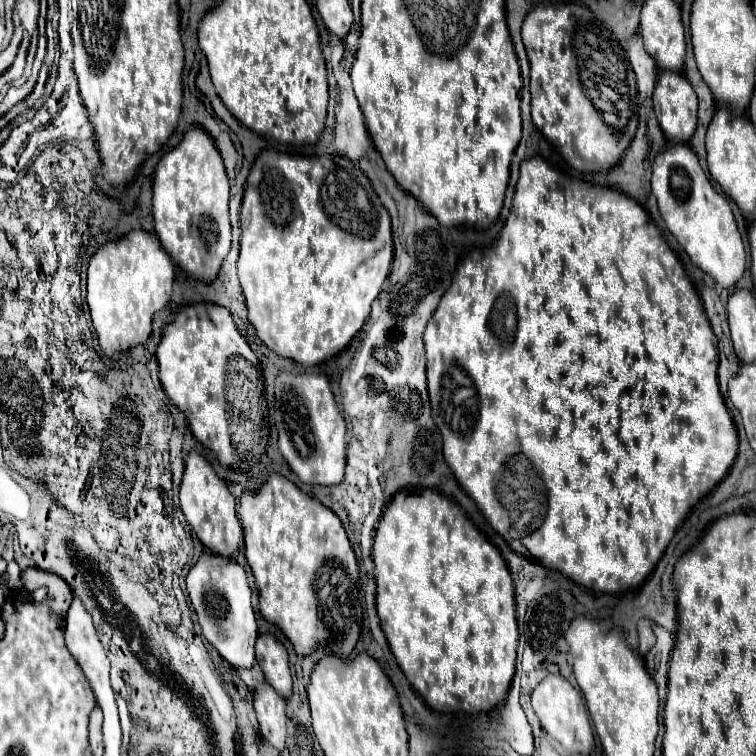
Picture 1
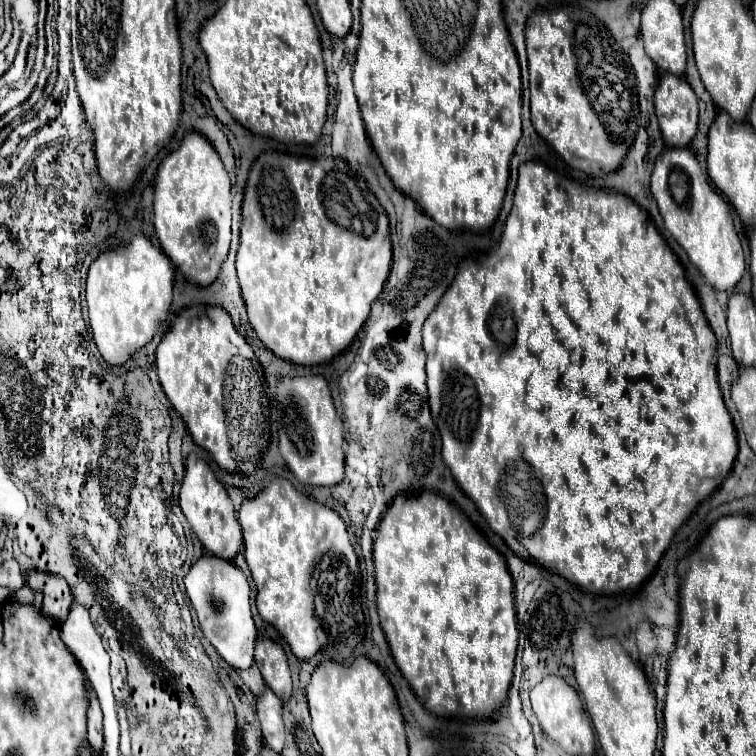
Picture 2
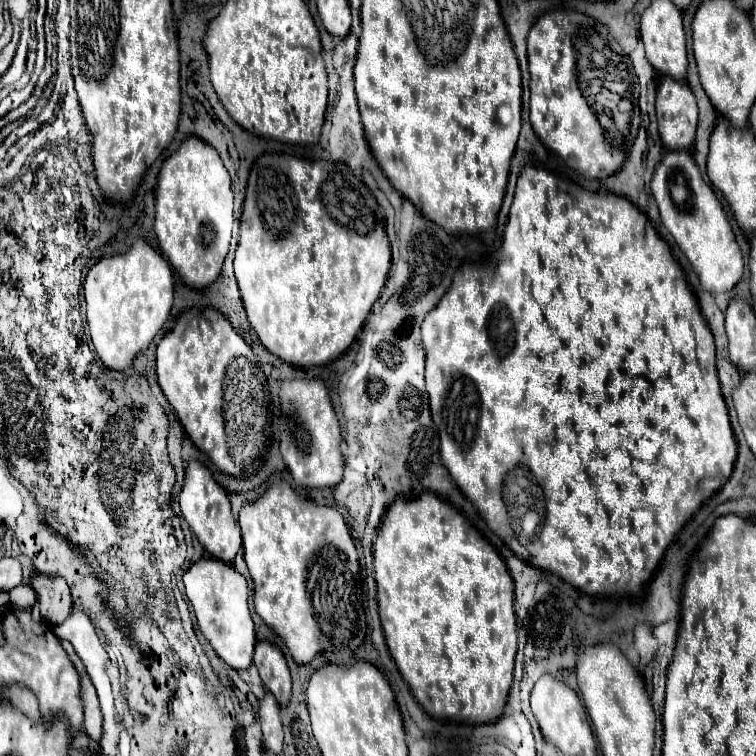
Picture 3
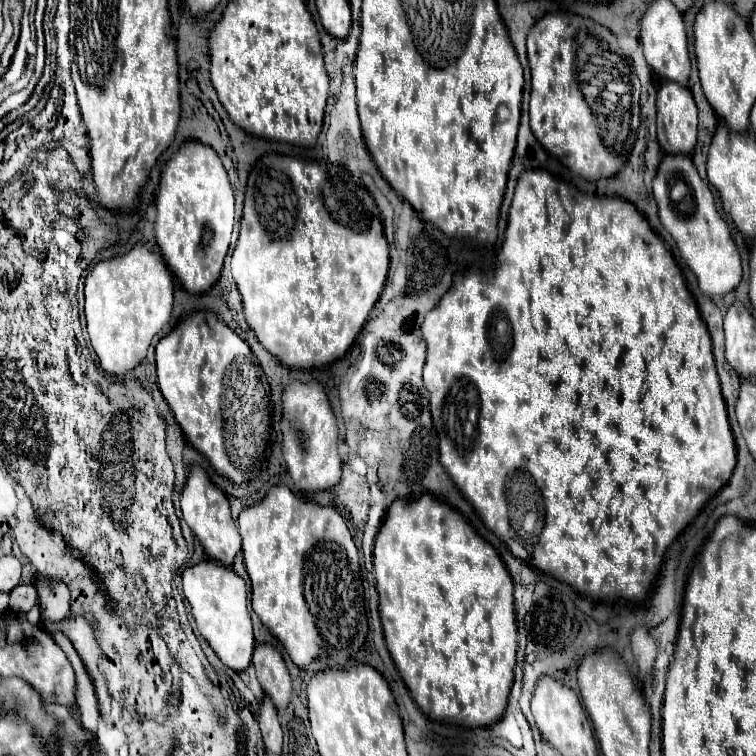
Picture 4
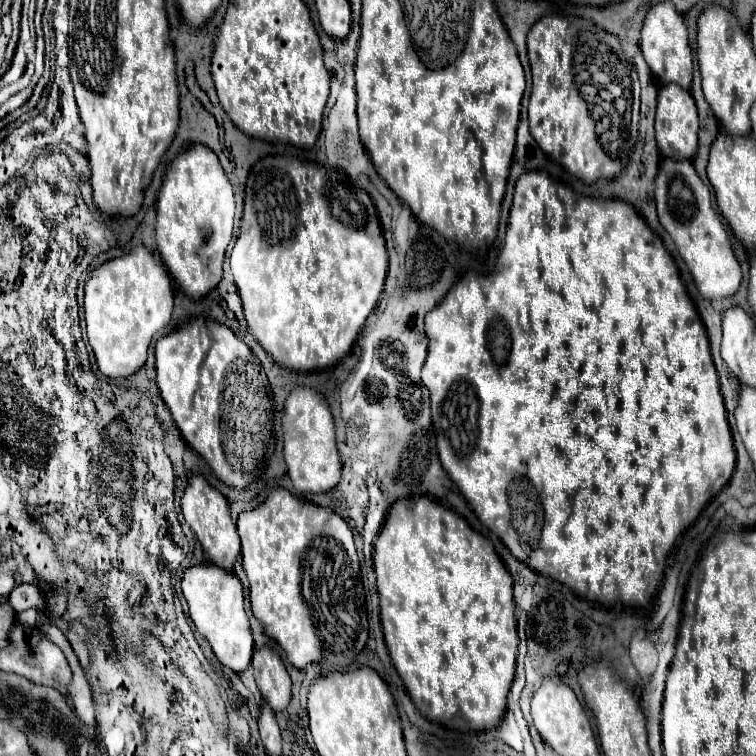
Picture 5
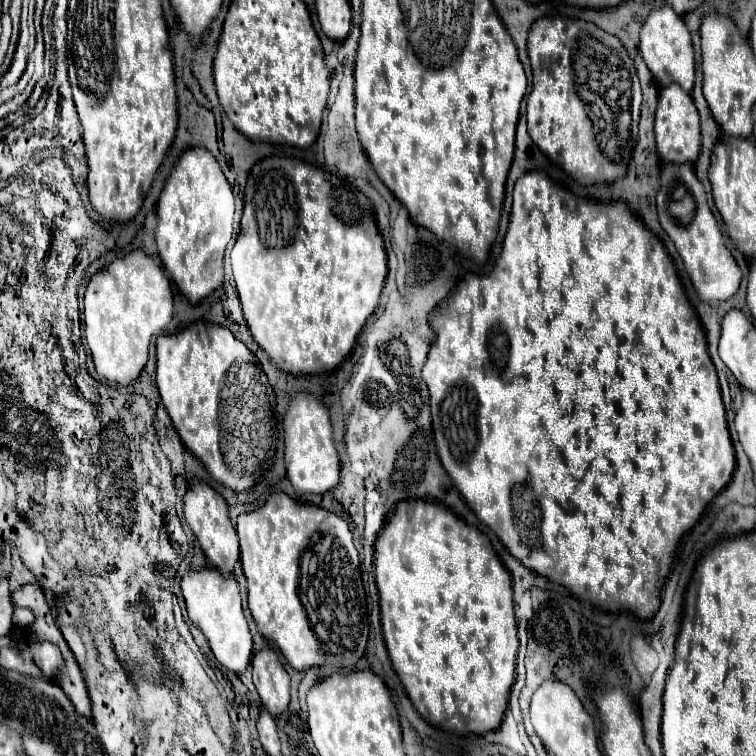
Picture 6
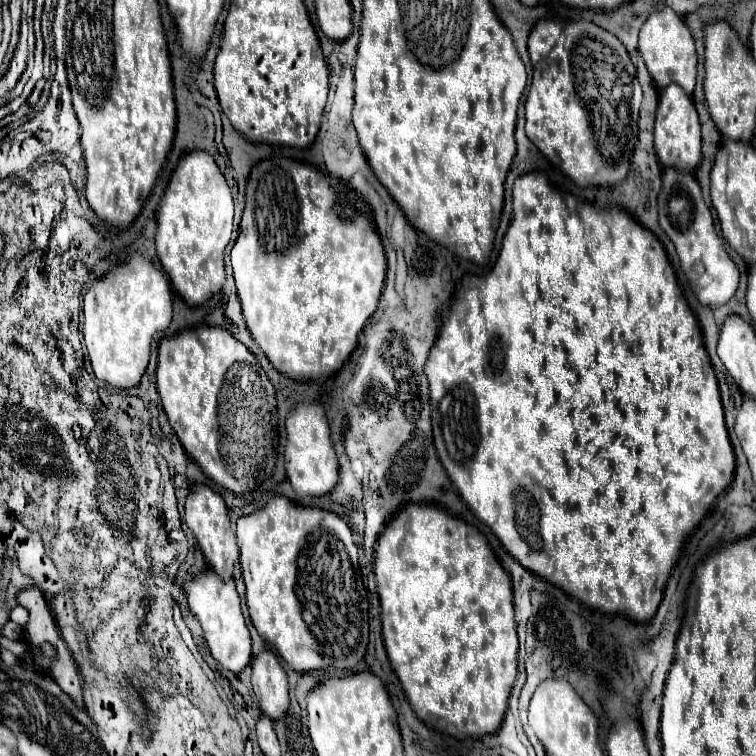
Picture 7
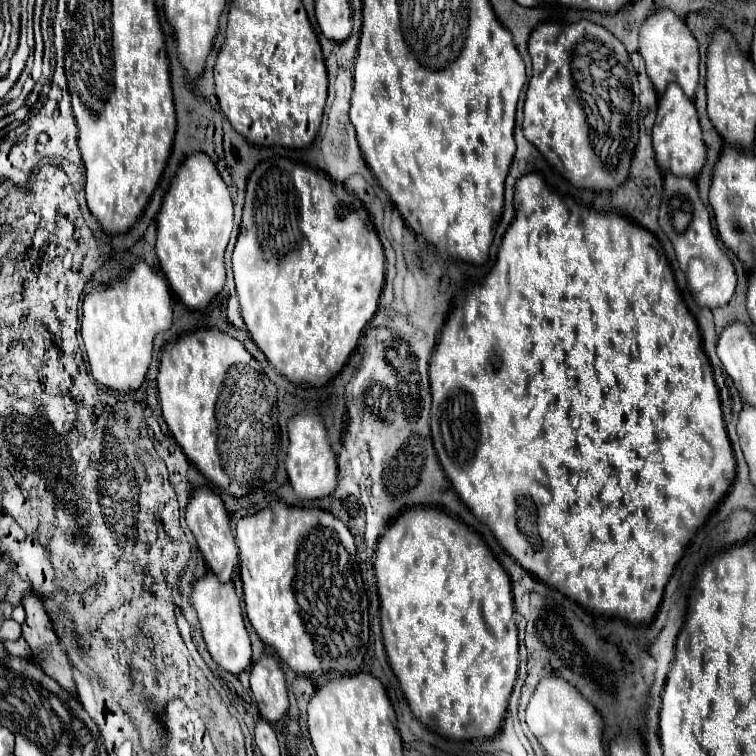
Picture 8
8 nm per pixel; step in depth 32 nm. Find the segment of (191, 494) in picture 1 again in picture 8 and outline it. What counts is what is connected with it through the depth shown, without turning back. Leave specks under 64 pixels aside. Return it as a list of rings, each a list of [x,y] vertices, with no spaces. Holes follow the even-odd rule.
[[[210,488],[194,490],[190,504],[186,506],[186,522],[188,522],[190,532],[196,538],[198,550],[202,552],[208,570],[212,574],[216,574],[220,582],[230,582],[234,566],[238,562],[238,546],[236,546],[236,538],[230,530],[230,518],[228,518],[228,512],[226,512],[220,496],[214,494]]]

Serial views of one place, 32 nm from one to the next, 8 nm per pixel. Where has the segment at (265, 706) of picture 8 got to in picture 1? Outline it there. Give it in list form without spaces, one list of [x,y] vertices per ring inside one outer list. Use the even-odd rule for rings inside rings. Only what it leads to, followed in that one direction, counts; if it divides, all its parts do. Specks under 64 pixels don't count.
[[[272,634],[258,636],[258,640],[256,640],[256,662],[262,668],[266,682],[282,698],[290,698],[292,676],[290,676],[290,668],[288,668],[288,652]]]

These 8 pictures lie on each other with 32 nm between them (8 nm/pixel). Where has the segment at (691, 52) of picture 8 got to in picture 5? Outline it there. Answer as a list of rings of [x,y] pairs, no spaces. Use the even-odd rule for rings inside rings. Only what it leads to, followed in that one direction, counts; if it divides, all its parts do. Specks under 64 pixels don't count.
[[[660,2],[652,6],[646,14],[640,38],[640,50],[644,48],[644,60],[658,76],[662,84],[680,84],[684,90],[692,86],[692,48],[688,46],[688,30],[682,22],[682,16],[676,12],[672,2]]]

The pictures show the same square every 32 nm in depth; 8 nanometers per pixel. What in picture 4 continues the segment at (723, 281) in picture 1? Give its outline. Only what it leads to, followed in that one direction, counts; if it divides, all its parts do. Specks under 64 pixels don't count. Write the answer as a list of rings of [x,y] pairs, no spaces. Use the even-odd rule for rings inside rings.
[[[664,156],[654,178],[654,198],[662,226],[672,234],[682,258],[698,278],[702,294],[716,298],[734,292],[742,280],[742,264],[730,228],[720,216],[710,188],[698,176],[690,156]]]

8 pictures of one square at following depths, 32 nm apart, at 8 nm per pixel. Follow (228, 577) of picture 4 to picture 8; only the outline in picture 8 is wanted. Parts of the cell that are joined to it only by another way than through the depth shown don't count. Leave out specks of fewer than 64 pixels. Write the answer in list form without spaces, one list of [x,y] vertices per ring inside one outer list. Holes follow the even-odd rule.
[[[208,572],[204,578],[200,578],[196,584],[192,584],[190,600],[196,608],[202,636],[204,636],[204,642],[206,642],[206,648],[208,648],[212,660],[220,668],[224,668],[226,672],[232,672],[232,674],[240,674],[242,670],[246,670],[250,666],[252,650],[250,650],[250,638],[246,632],[246,626],[244,626],[244,618],[242,618],[240,598],[234,592],[234,584],[232,582],[222,584],[212,572]]]

